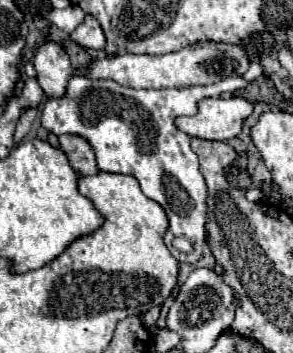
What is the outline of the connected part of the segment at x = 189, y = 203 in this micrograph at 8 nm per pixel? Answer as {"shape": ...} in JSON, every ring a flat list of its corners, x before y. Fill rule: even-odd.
{"shape":[[74,75,66,87,64,97,50,97,42,107,42,127,48,129,54,135,78,135,90,143,90,147,96,153,96,165,100,171,108,173,122,173,132,175,138,179,140,189,146,197,154,199,168,215,168,231,164,235,164,243,168,251,180,261,180,263,196,263,202,259,202,249,206,245,206,221,208,221,208,187,204,183,204,177,198,169,198,157,190,149,190,137,176,127,176,119,182,115,196,115,198,103,204,97,218,97,220,93,234,93,236,89,244,89,248,81,240,75,228,77,212,87,172,87,172,89,132,89,124,87,110,79,88,79,84,75],[184,235,192,239,194,251,190,255,180,253,172,247,172,239]]}

